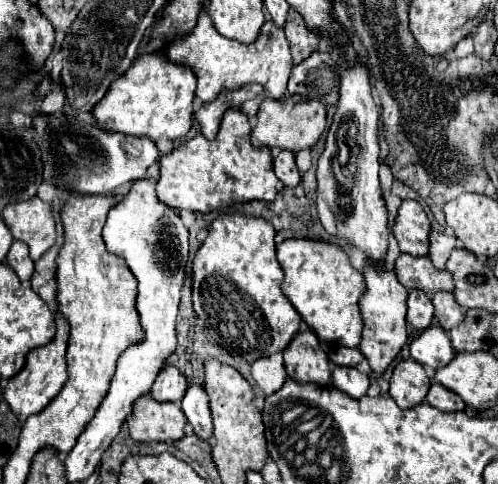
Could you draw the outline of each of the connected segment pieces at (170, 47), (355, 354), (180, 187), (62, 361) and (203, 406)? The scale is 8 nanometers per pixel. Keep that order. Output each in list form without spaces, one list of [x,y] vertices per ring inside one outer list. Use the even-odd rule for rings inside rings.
[[[200,9],[198,23],[186,37],[174,37],[158,53],[164,59],[178,65],[186,65],[194,71],[198,79],[196,97],[202,99],[204,103],[214,101],[220,91],[238,89],[246,83],[260,83],[270,93],[270,97],[280,99],[286,93],[286,83],[294,67],[292,55],[290,55],[290,43],[286,43],[284,27],[278,27],[276,23],[266,21],[252,43],[238,43],[238,41],[226,39],[214,29],[206,9]]]
[[[340,345],[332,347],[328,351],[328,357],[334,365],[344,365],[344,367],[356,367],[364,359],[360,349],[350,349],[350,347],[340,347]]]
[[[228,109],[214,141],[208,141],[202,133],[198,133],[190,141],[172,149],[172,153],[162,155],[160,179],[156,183],[158,199],[174,209],[212,213],[218,209],[226,209],[232,203],[248,203],[256,199],[274,201],[278,193],[278,179],[286,187],[296,187],[300,183],[300,173],[294,161],[294,153],[280,151],[278,157],[274,157],[272,171],[270,149],[252,147],[250,131],[252,127],[248,123],[248,117],[240,109]]]
[[[56,309],[56,335],[50,343],[32,349],[26,355],[26,363],[22,367],[22,371],[18,375],[14,375],[12,379],[8,379],[6,389],[4,389],[4,399],[8,401],[8,405],[12,407],[12,411],[16,413],[16,417],[24,423],[30,415],[42,411],[56,395],[58,391],[64,387],[66,379],[68,379],[68,365],[66,365],[66,347],[68,347],[68,321],[64,319],[64,315]]]
[[[194,383],[186,389],[186,395],[182,399],[182,411],[188,417],[188,421],[194,427],[194,433],[202,439],[212,437],[212,417],[210,417],[210,407],[206,399],[206,391],[202,385]]]

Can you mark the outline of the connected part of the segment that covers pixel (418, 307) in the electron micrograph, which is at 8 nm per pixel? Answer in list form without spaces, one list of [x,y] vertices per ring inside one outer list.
[[[410,289],[406,321],[408,321],[414,329],[422,331],[422,329],[430,327],[432,317],[434,317],[434,305],[430,303],[430,297],[428,297],[424,291]]]

